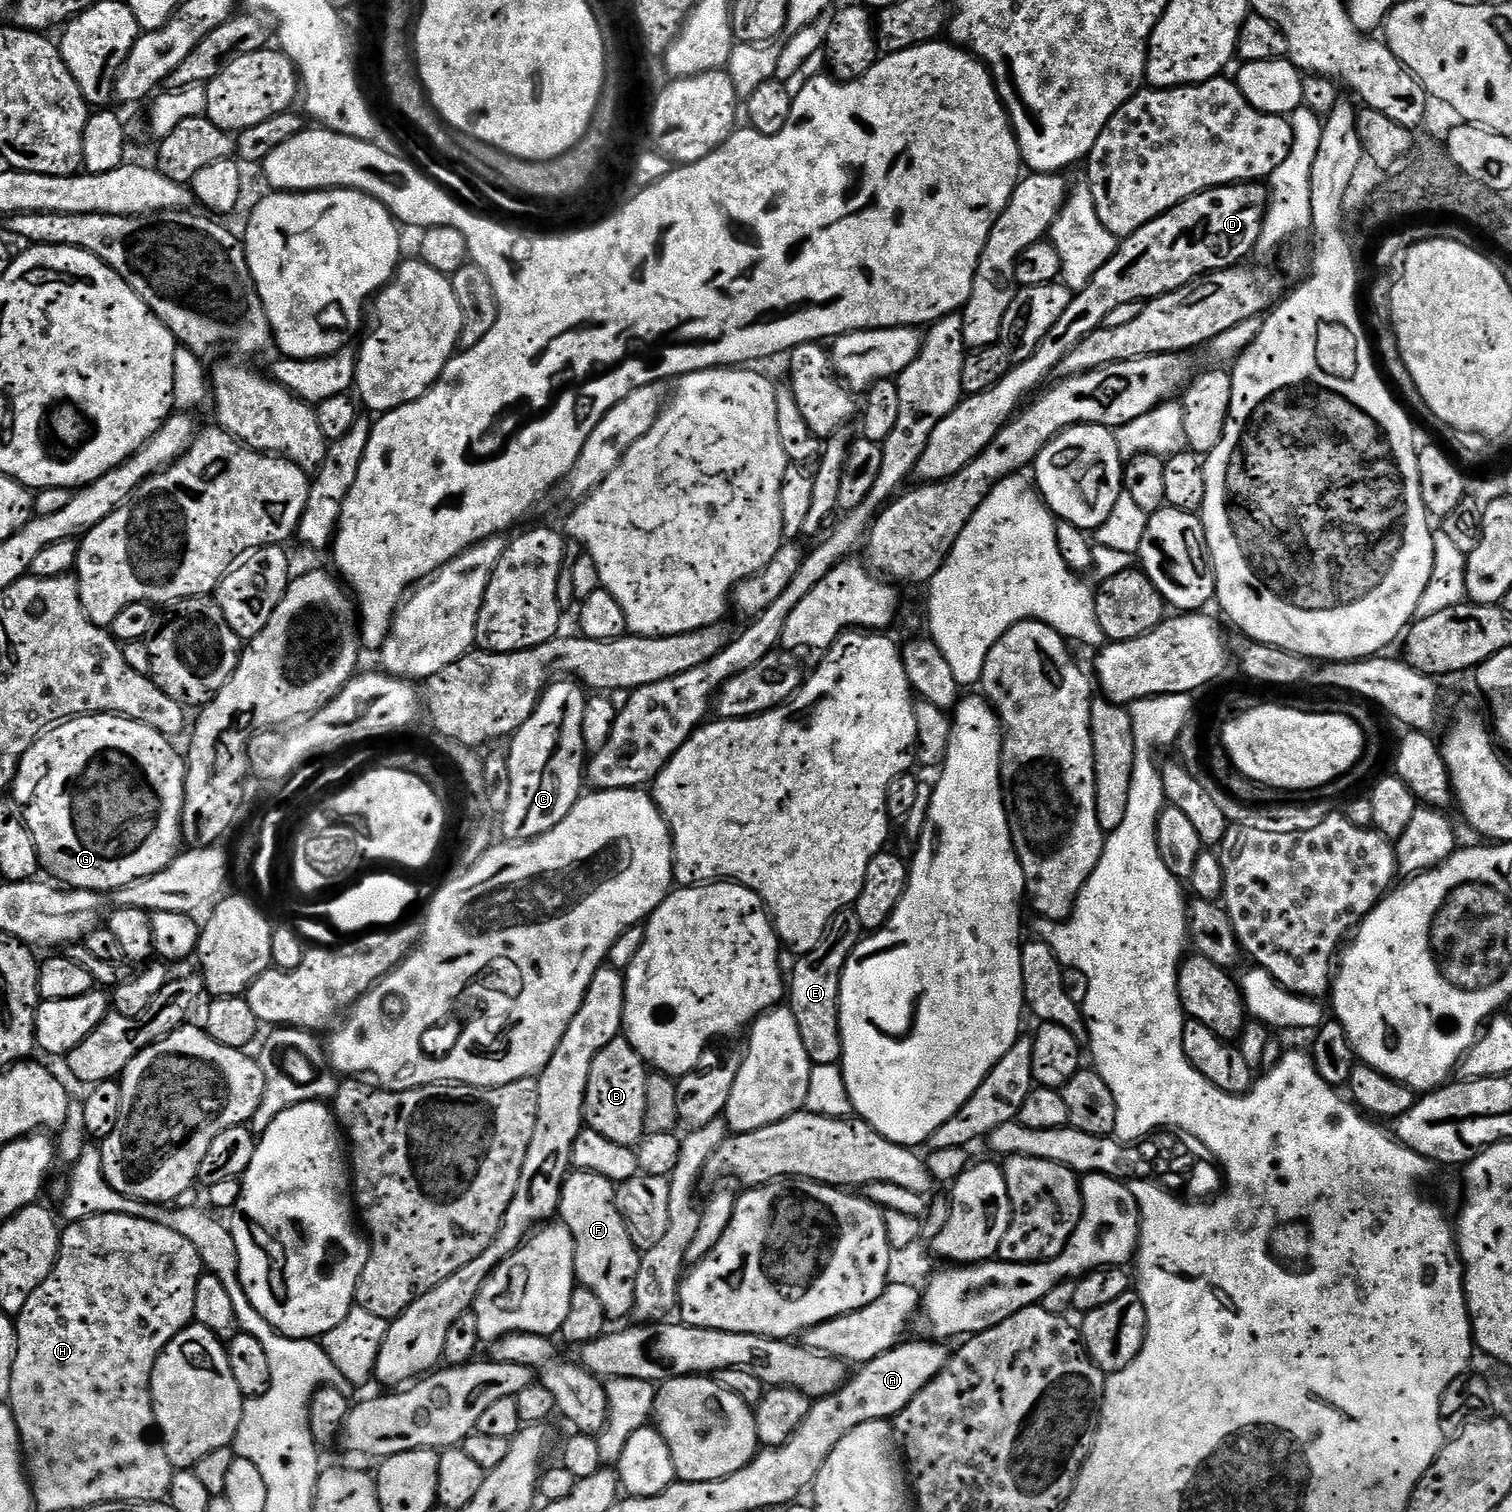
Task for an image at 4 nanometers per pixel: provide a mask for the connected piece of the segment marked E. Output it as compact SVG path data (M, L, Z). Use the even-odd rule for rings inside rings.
M855 907L844 908L838 914L834 914L834 918L828 923L828 929L826 930L826 934L822 938L822 942L818 942L818 946L814 946L814 950L810 950L809 952L807 952L807 954L805 954L805 956L799 957L799 959L795 961L797 964L793 966L792 972L790 968L790 975L787 977L787 980L786 980L786 1004L787 1004L787 1007L792 1009L792 1013L794 1014L794 1022L798 1022L798 1034L802 1034L802 1046L806 1046L806 1054L810 1058L810 1062L813 1065L830 1066L831 1064L839 1065L841 1063L841 1060L844 1054L844 1051L842 1050L842 1034L840 1033L840 987L842 986L842 974L846 970L846 962L850 958L850 954L852 953L852 951L854 951L855 948L859 946L861 939L862 939L862 929L860 927L860 923L858 922L858 914L856 913Z

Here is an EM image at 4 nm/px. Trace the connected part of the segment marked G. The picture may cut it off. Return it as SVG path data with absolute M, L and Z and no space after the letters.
M102 712L94 716L76 716L72 720L66 720L62 724L55 725L43 732L26 750L21 758L16 771L16 777L10 789L11 799L16 801L24 812L24 821L34 838L34 846L40 855L40 867L46 873L49 872L53 881L78 891L90 891L101 894L113 894L120 888L130 887L132 883L140 879L148 879L160 871L166 870L182 852L182 829L180 819L184 809L184 791L186 790L186 776L188 765L185 757L175 748L169 737L163 736L158 730L146 726L137 720L131 720L125 716L111 716L109 712Z

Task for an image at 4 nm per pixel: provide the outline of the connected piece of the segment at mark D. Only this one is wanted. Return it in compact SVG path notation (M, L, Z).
M1260 182L1211 188L1202 194L1194 194L1194 198L1186 198L1186 202L1174 206L1174 210L1154 218L1154 222L1146 222L1142 230L1123 237L1110 262L1090 278L1090 286L1073 295L1070 306L1066 306L1066 314L1054 322L1038 350L1034 350L1030 358L1013 363L1006 378L990 386L990 390L964 396L960 405L934 426L934 434L930 434L930 442L926 442L926 450L922 450L922 458L916 463L915 479L918 478L920 484L933 484L948 480L958 474L958 470L970 466L970 462L994 442L1008 421L1021 411L1025 401L1049 383L1048 375L1051 377L1055 373L1058 362L1062 362L1062 358L1066 358L1066 354L1070 354L1070 350L1089 334L1104 327L1106 314L1118 306L1165 296L1209 272L1234 268L1247 261L1244 259L1256 252L1269 199L1269 189Z

